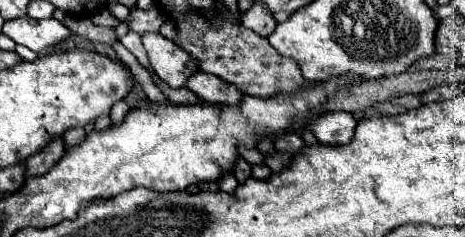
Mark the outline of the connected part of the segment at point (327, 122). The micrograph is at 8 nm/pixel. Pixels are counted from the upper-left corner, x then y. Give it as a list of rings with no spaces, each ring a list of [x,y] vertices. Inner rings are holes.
[[[329,111],[311,121],[311,133],[323,145],[345,145],[353,139],[357,121],[351,113]]]

